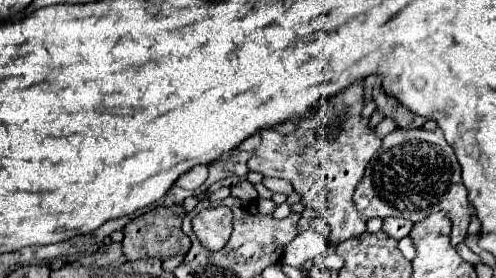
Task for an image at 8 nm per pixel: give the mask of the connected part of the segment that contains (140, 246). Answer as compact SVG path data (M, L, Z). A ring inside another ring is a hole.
M171 205L171 207L157 207L149 213L143 213L143 215L135 217L123 229L123 233L125 233L125 239L123 239L125 257L129 261L135 261L135 259L143 259L143 257L167 259L167 257L173 257L173 255L187 255L187 251L191 247L191 241L181 231L183 215L185 215L183 205Z

